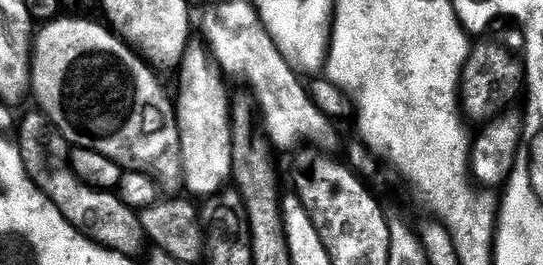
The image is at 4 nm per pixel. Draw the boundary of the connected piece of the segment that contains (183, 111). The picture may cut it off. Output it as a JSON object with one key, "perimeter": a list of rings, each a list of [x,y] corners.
{"perimeter":[[[202,46],[194,47],[187,47],[180,65],[182,76],[186,79],[186,94],[181,104],[179,102],[177,111],[182,147],[182,179],[191,197],[214,198],[231,183],[234,175],[236,132],[230,114],[232,102],[226,98],[227,81],[209,51]]]}

